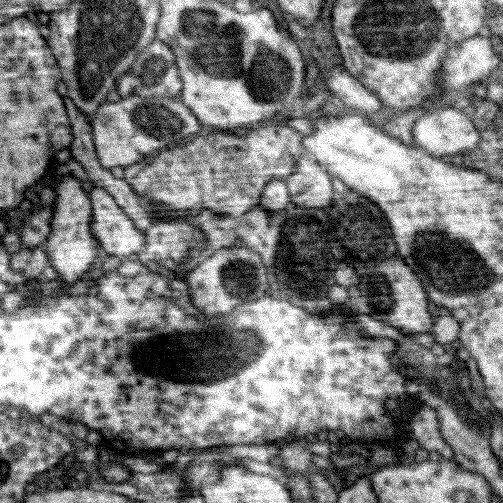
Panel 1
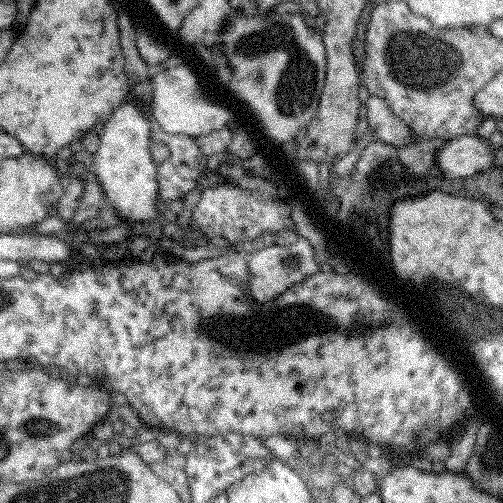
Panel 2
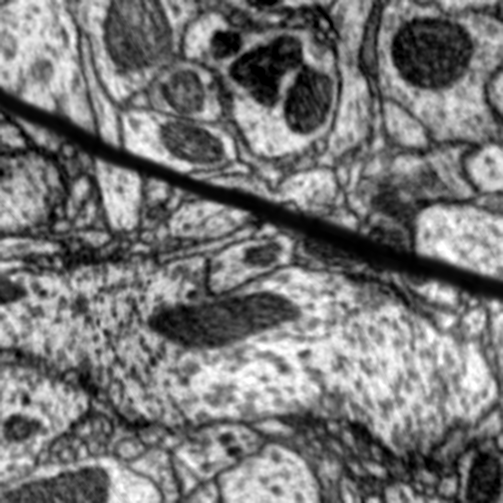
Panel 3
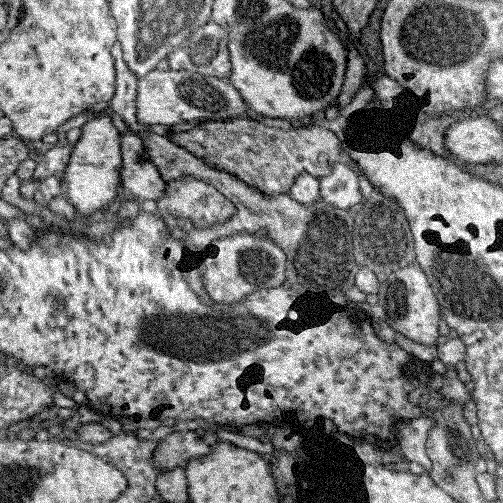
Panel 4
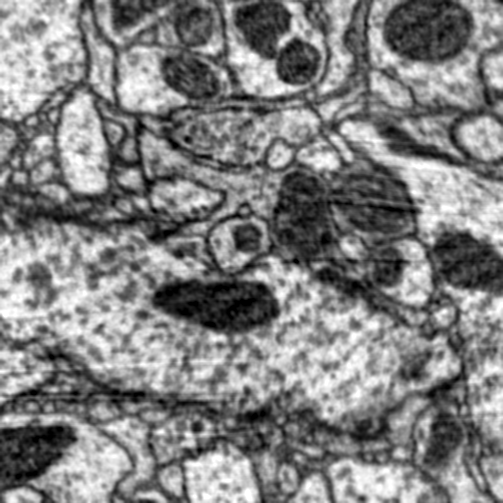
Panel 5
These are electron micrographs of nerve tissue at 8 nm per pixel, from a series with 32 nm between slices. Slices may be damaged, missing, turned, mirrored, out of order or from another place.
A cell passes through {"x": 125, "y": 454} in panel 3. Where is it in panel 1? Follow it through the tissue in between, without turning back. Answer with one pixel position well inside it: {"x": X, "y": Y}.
{"x": 114, "y": 473}

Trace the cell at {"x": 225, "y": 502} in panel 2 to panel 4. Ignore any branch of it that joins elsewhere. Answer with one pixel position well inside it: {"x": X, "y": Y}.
{"x": 171, "y": 484}

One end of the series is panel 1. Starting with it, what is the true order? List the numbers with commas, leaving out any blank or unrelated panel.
1, 4, 5, 3, 2

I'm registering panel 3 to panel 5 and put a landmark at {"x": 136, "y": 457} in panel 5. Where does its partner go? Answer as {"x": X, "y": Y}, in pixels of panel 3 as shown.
{"x": 163, "y": 485}

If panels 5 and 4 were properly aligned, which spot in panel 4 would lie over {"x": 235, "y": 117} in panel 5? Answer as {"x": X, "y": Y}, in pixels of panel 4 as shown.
{"x": 252, "y": 133}

